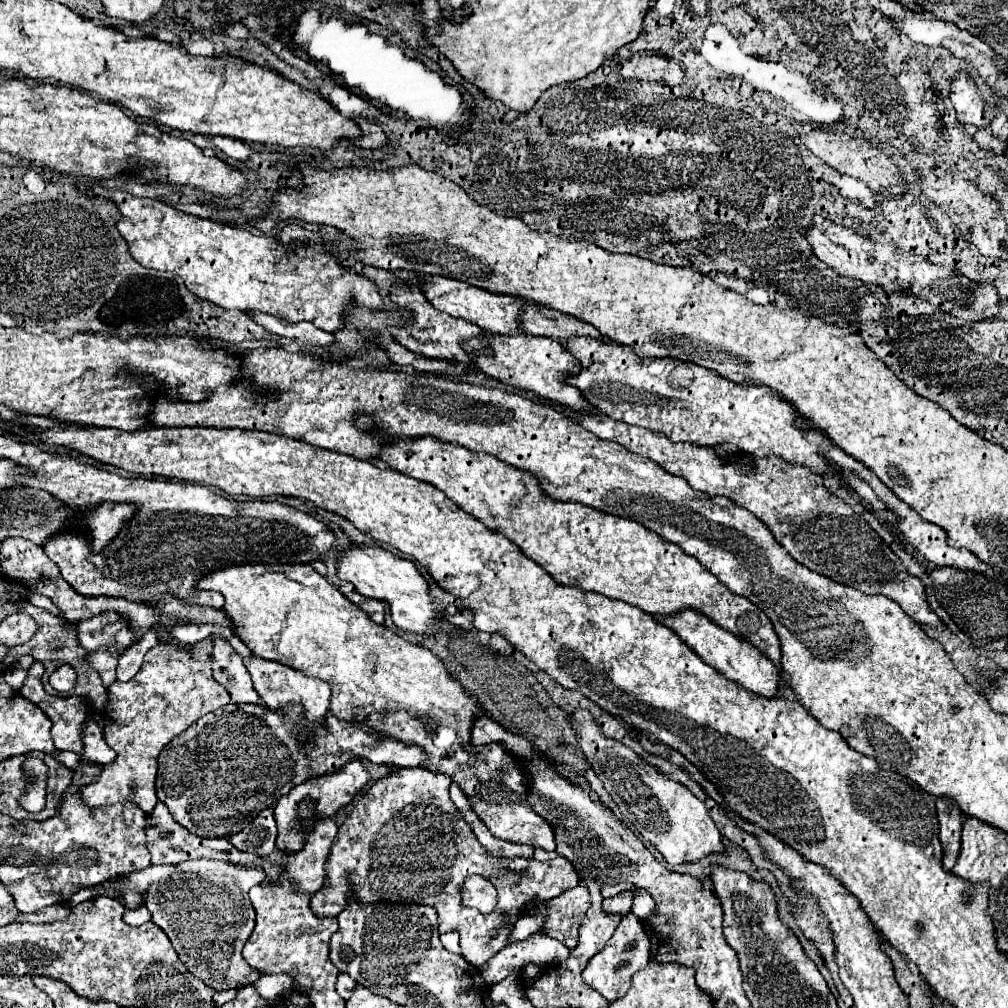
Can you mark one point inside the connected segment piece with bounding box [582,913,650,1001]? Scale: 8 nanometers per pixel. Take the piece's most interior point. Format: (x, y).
(610, 972)

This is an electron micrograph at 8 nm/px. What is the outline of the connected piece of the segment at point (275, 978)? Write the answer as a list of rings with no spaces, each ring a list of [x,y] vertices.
[[[274,973],[274,975],[262,975],[258,979],[258,983],[254,983],[254,987],[258,989],[260,995],[274,999],[276,995],[288,993],[294,985],[294,979],[288,973]]]

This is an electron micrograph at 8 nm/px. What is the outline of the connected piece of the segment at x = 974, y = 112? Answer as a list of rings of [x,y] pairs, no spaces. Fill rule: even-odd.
[[[960,69],[952,81],[950,101],[958,113],[958,121],[964,125],[976,125],[978,129],[986,129],[990,121],[984,117],[984,99],[978,91],[978,85],[970,77],[966,69]]]

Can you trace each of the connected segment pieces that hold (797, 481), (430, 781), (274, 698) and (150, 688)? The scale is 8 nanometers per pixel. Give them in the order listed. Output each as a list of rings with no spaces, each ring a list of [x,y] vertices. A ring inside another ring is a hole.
[[[562,407],[562,413],[576,419],[576,423],[580,423],[584,429],[592,431],[600,439],[616,441],[632,453],[652,459],[670,475],[686,479],[692,489],[702,491],[710,497],[728,497],[736,505],[754,513],[770,529],[774,539],[810,571],[816,571],[842,585],[860,589],[868,595],[884,595],[896,601],[916,623],[942,627],[938,615],[928,609],[920,579],[910,575],[902,561],[866,523],[866,519],[862,515],[856,515],[856,511],[852,511],[848,503],[832,495],[824,487],[824,477],[810,471],[808,467],[784,461],[778,455],[752,455],[752,471],[748,473],[738,463],[722,461],[712,447],[700,447],[696,443],[672,443],[666,435],[608,419],[606,415],[596,411],[574,413],[572,409]]]
[[[410,767],[376,781],[368,793],[360,795],[354,811],[340,825],[332,841],[324,867],[328,885],[310,899],[314,915],[338,917],[348,907],[348,899],[364,905],[380,901],[430,905],[438,913],[440,935],[444,931],[458,931],[462,957],[480,967],[508,945],[510,929],[522,917],[524,905],[532,897],[548,901],[580,883],[576,869],[568,859],[560,859],[560,855],[544,863],[536,859],[490,857],[454,807],[448,795],[450,783],[446,775],[436,775],[424,767]],[[472,873],[482,875],[496,887],[498,903],[494,913],[460,907],[460,883]]]
[[[260,657],[244,659],[244,663],[250,671],[254,689],[262,697],[264,705],[276,709],[276,707],[284,707],[288,701],[302,703],[304,713],[306,713],[302,721],[322,721],[324,715],[328,713],[328,707],[330,707],[330,687],[328,687],[328,683],[314,679],[314,677],[308,677],[308,675],[288,667],[288,665],[280,665],[276,661],[266,661],[266,659],[260,659]]]
[[[202,639],[188,651],[176,651],[158,643],[152,647],[140,671],[128,683],[114,681],[108,689],[108,703],[104,709],[104,739],[118,753],[118,759],[102,767],[102,775],[96,783],[84,787],[82,801],[88,807],[112,805],[118,801],[134,801],[144,813],[150,813],[158,803],[154,793],[156,759],[166,743],[188,729],[204,713],[214,711],[230,703],[230,695],[224,685],[212,677],[212,641]]]

